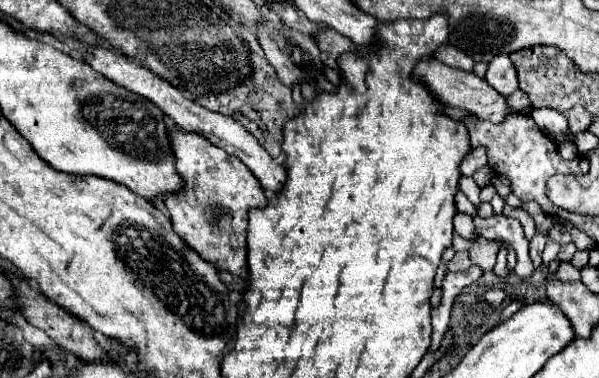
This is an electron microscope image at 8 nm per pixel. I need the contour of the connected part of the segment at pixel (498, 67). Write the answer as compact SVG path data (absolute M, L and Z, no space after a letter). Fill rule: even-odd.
M499 54L489 62L489 70L485 80L489 82L491 88L495 88L501 96L511 96L519 86L517 86L517 72L515 64L507 54Z

